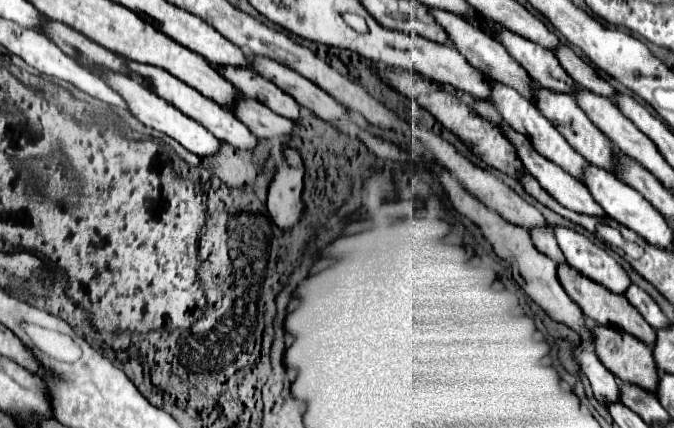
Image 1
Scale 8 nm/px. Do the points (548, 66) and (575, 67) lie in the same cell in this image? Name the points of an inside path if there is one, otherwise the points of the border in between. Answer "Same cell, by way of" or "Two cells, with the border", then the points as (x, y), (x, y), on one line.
Two cells, with the border (553, 50), (555, 58), (561, 63), (563, 70), (566, 70), (566, 73), (570, 75), (570, 77), (577, 83), (577, 85)

